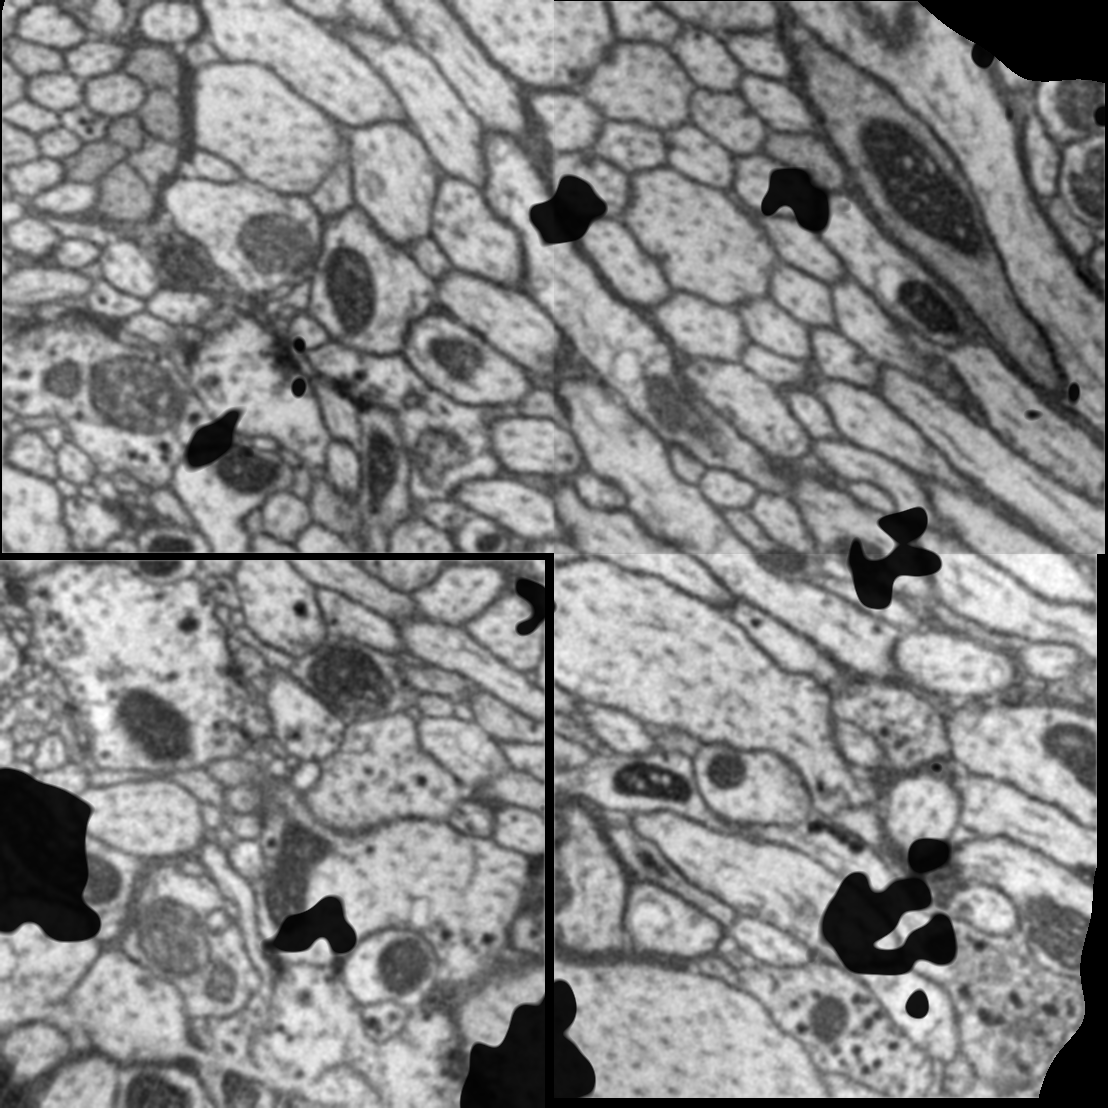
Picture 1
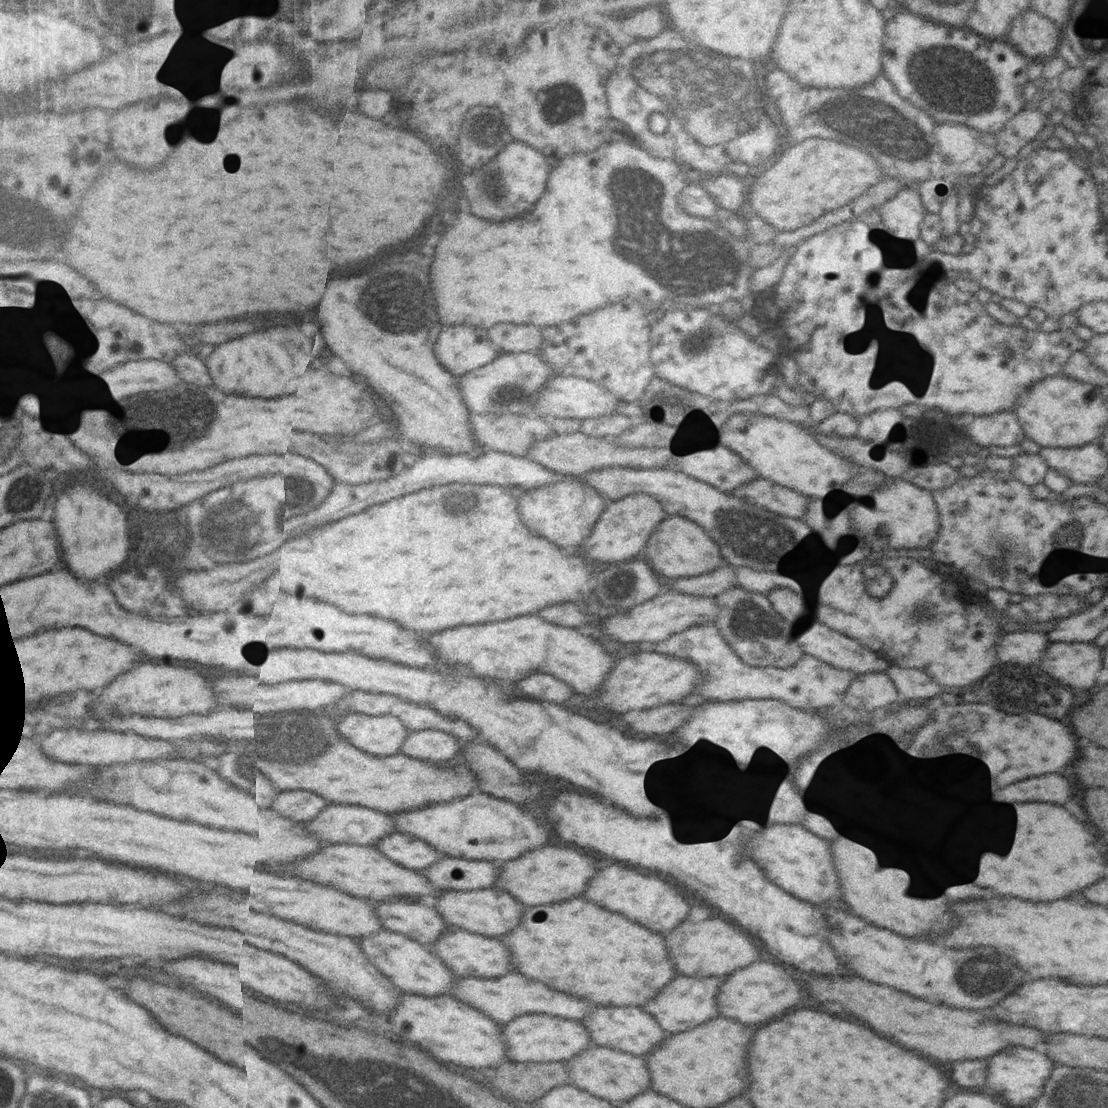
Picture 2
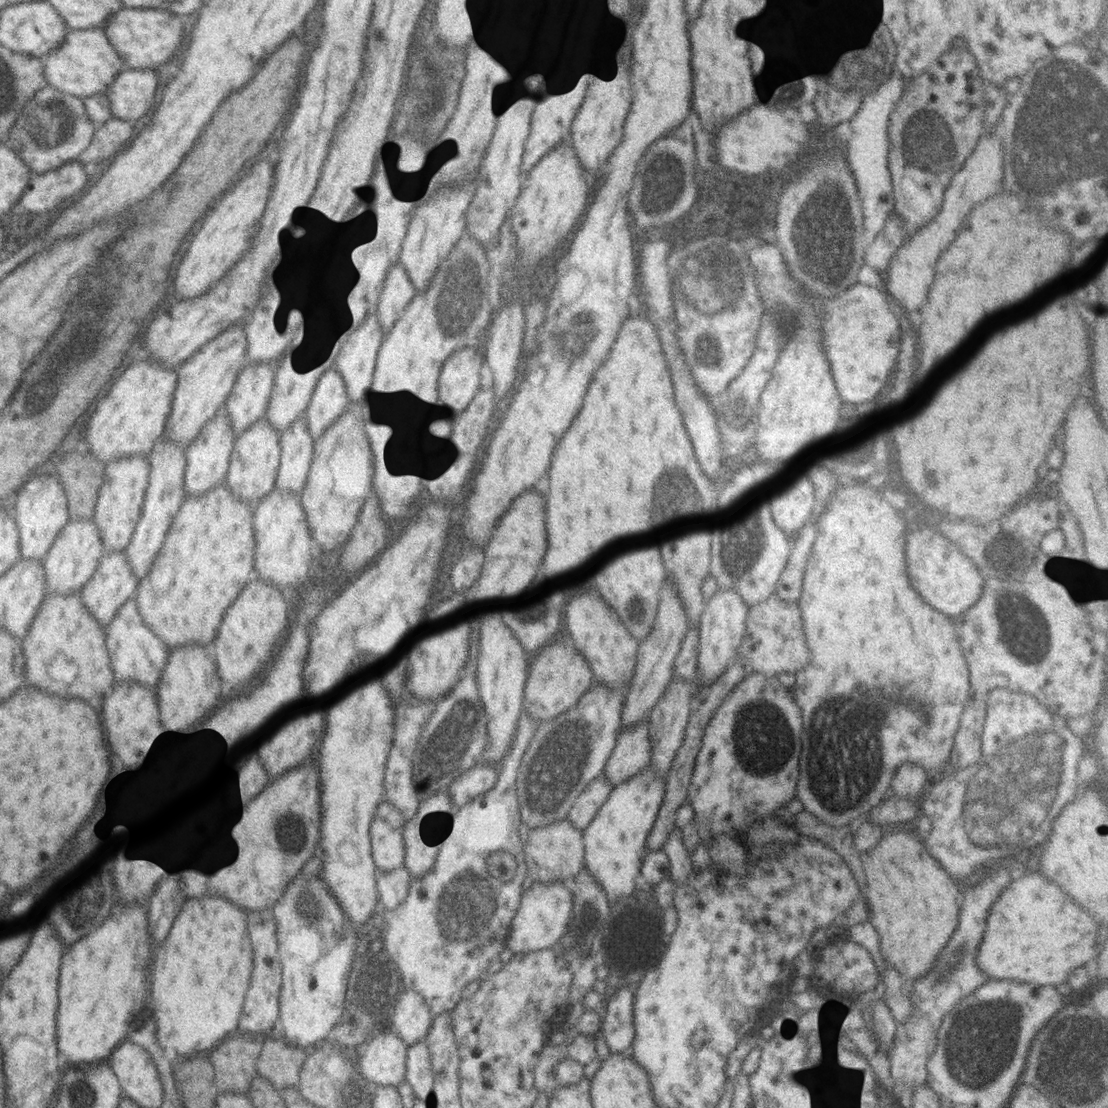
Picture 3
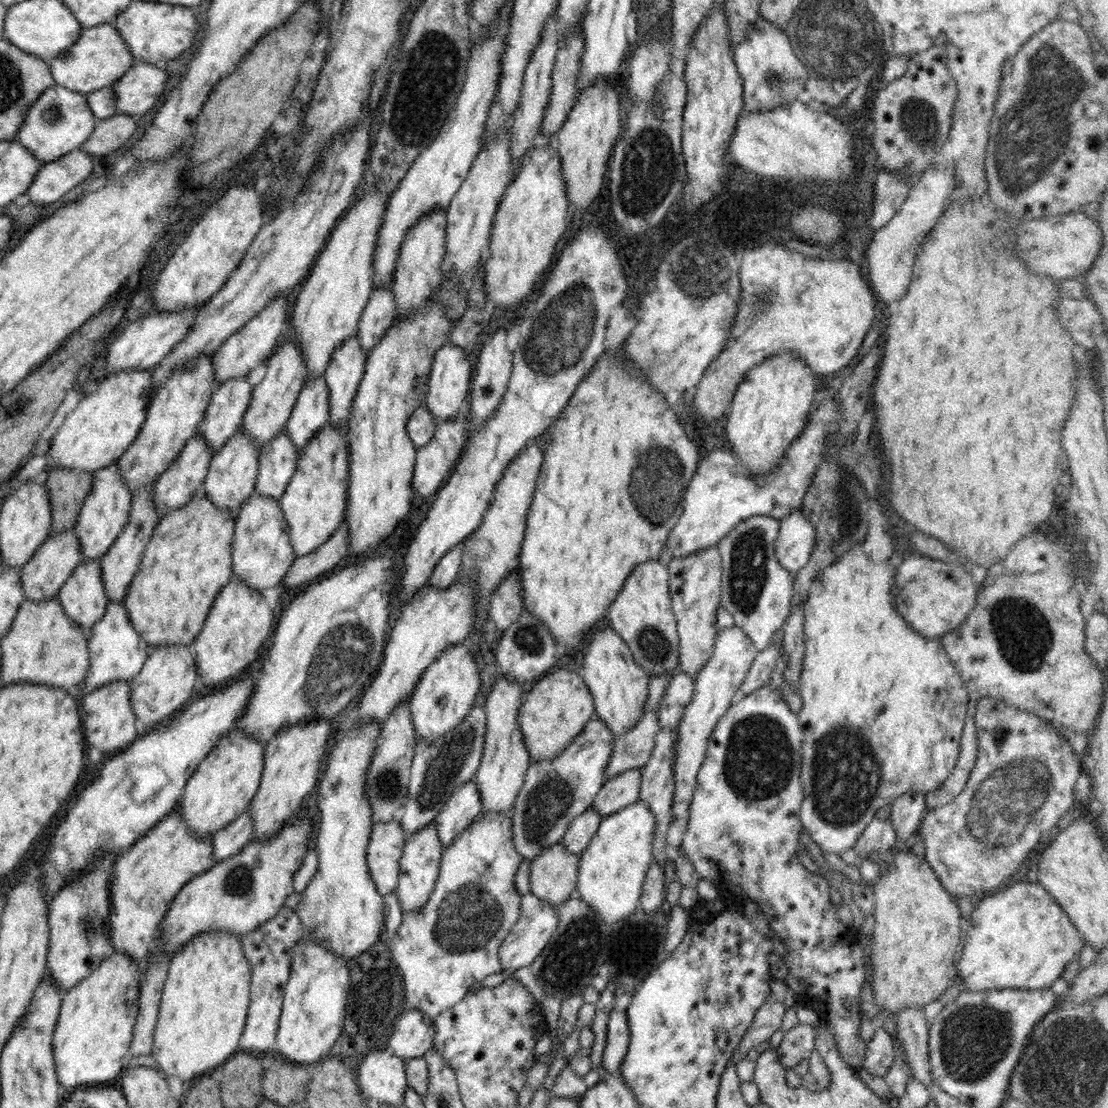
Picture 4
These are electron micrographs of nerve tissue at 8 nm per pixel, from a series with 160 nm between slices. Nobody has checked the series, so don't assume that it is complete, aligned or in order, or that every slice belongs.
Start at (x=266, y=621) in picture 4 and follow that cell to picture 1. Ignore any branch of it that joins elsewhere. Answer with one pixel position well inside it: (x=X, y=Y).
(x=636, y=278)

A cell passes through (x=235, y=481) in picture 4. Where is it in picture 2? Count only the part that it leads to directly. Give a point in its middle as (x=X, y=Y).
(x=491, y=911)

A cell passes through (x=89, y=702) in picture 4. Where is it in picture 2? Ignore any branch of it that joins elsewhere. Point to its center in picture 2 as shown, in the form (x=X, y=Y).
(x=756, y=994)

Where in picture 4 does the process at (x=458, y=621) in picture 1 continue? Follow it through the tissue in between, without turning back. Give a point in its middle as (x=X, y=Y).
(x=619, y=686)

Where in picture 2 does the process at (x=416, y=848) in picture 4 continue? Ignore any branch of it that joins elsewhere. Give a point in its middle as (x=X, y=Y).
(x=815, y=638)

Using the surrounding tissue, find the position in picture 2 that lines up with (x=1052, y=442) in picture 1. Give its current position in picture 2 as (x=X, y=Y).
(x=152, y=954)

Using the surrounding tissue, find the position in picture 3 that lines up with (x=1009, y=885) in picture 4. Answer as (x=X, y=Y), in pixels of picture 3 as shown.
(x=1006, y=880)

